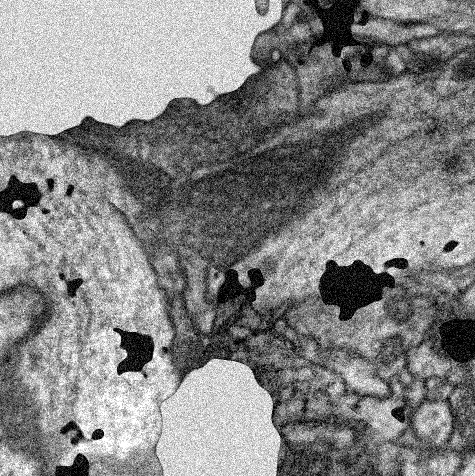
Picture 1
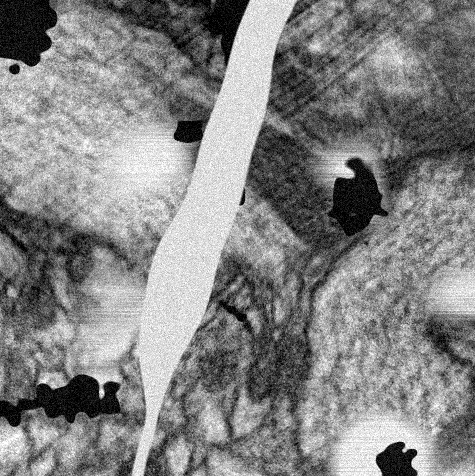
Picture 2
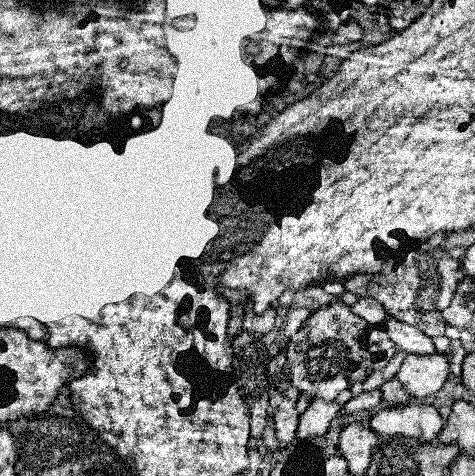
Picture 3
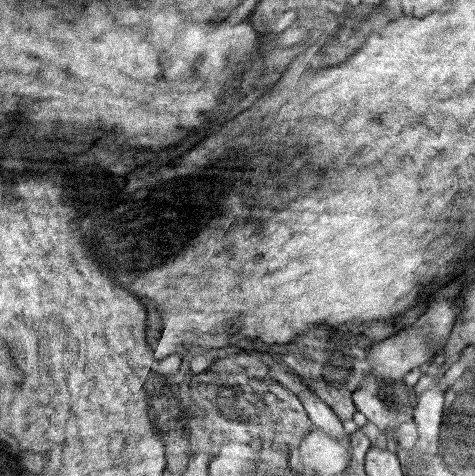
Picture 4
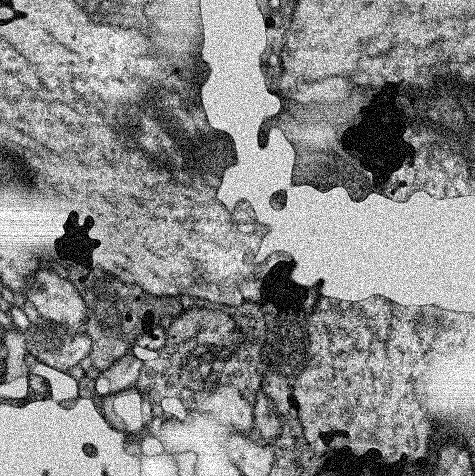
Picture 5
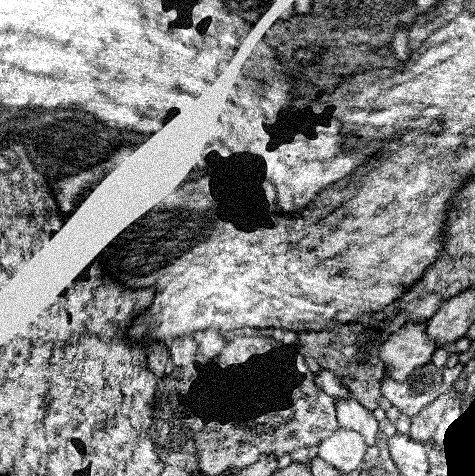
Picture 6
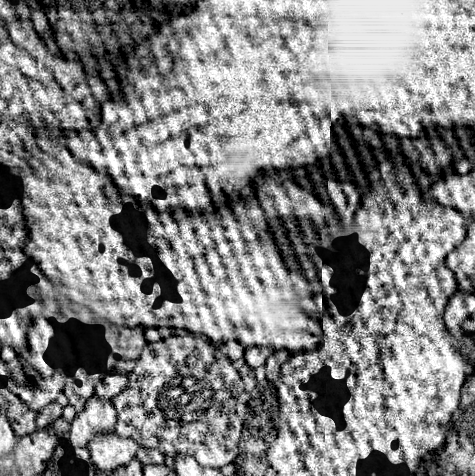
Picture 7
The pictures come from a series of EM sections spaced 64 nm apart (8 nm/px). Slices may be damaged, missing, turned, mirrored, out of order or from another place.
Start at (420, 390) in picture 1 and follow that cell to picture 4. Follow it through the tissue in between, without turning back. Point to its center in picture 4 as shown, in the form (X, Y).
(359, 442)

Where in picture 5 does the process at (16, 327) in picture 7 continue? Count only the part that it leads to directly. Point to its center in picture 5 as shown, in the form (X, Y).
(17, 265)

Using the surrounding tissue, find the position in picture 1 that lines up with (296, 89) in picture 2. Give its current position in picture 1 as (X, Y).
(252, 101)

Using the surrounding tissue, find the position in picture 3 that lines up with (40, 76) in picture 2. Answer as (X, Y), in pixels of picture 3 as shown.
(463, 95)

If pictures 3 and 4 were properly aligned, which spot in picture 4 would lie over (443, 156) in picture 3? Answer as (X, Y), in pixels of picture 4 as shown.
(397, 220)

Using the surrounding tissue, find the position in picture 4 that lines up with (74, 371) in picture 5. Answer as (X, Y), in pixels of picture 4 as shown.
(370, 428)

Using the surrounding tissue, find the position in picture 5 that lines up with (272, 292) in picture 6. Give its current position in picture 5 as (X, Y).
(195, 262)

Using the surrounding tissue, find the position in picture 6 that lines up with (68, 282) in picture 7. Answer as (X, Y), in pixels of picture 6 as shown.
(379, 289)

